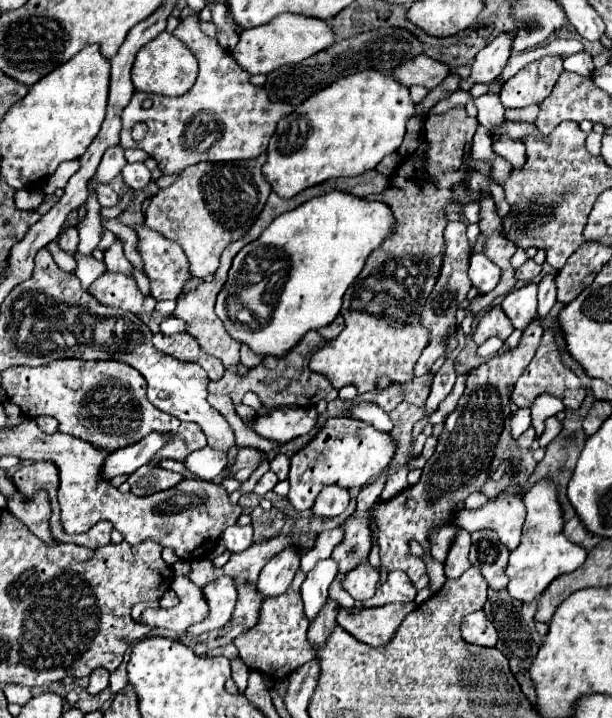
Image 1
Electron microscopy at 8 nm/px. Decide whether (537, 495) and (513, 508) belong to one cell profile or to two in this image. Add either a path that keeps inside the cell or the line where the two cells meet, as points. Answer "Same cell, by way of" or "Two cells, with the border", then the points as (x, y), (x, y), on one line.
Two cells, with the border (511, 551), (515, 550), (518, 547), (518, 544), (521, 544), (522, 528), (527, 514), (526, 507), (524, 506), (521, 497)

